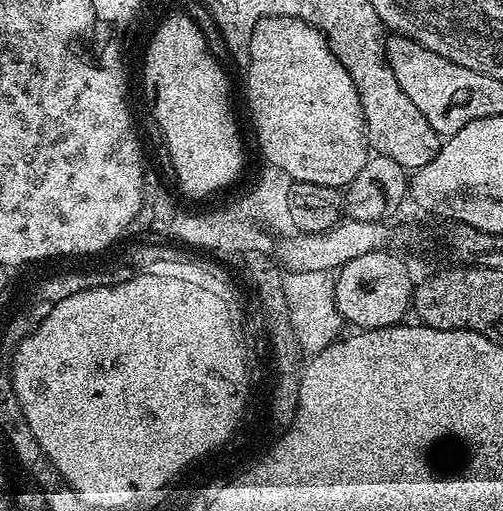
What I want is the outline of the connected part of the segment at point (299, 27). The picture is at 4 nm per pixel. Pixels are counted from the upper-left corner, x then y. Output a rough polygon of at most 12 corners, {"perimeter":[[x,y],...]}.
{"perimeter":[[296,17],[244,68],[266,163],[345,188],[368,158],[348,69]]}

